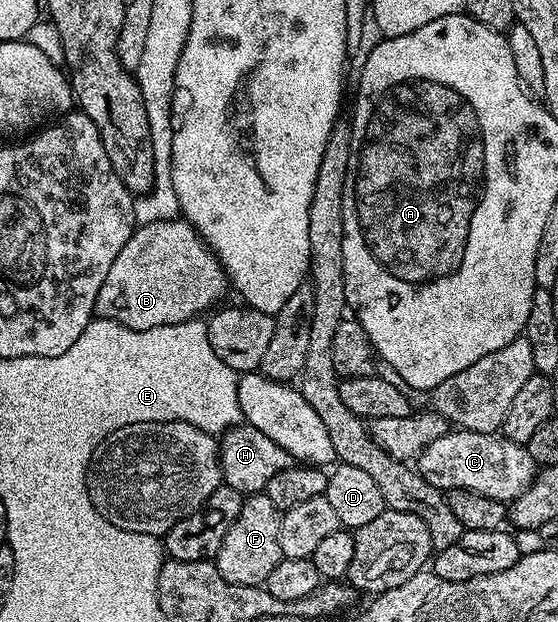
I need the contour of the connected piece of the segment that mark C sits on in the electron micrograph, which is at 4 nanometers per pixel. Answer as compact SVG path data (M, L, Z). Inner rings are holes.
M450 429L443 437L431 441L431 445L417 456L415 466L423 481L431 481L431 485L440 491L448 493L467 489L506 505L532 485L539 470L526 444L506 439L501 433L475 433L460 429Z

